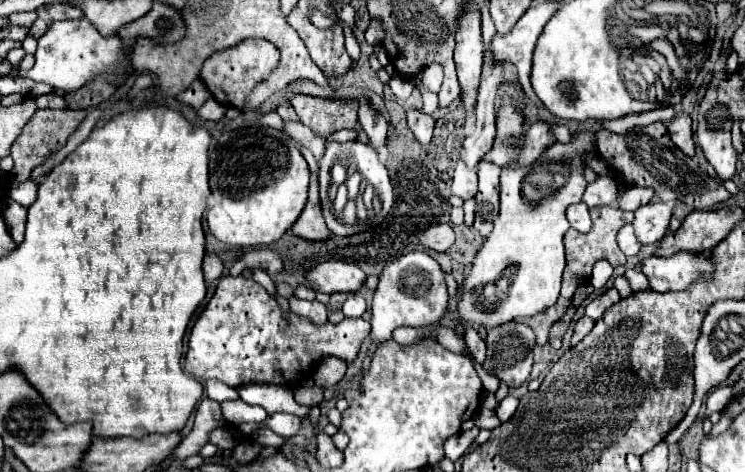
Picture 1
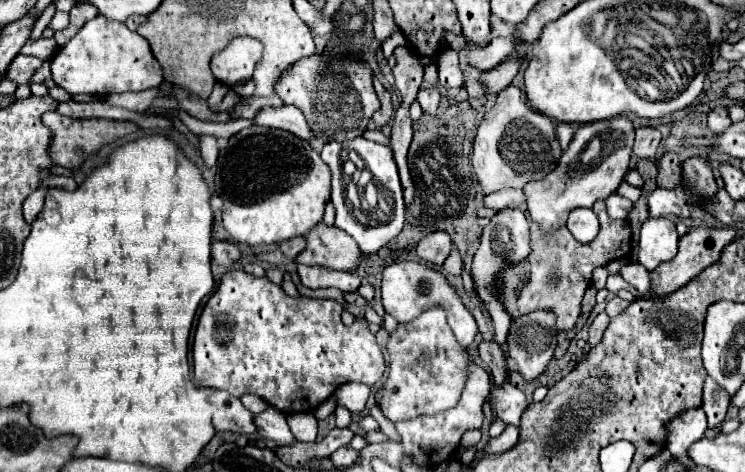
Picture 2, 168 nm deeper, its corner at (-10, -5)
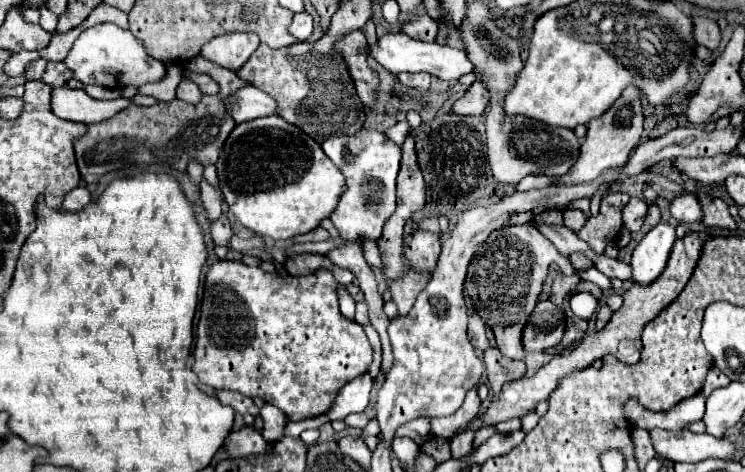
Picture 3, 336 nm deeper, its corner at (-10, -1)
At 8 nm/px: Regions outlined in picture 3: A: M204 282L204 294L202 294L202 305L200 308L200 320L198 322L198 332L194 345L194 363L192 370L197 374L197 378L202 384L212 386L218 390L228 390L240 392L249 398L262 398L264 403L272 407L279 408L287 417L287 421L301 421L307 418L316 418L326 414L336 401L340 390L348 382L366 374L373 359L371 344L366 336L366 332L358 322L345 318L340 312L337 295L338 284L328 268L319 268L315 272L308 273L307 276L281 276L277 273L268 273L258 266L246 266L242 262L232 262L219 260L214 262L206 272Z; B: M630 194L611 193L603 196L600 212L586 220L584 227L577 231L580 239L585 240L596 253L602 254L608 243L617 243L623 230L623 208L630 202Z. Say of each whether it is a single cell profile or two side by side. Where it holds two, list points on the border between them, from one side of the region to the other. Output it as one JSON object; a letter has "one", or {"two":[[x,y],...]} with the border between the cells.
{"A":"one","B":"one"}

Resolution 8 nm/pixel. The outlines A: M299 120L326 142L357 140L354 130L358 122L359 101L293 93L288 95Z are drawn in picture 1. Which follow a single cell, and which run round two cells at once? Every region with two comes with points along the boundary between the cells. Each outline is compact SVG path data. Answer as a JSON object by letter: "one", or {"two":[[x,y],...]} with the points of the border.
{"A":{"two":[[353,129],[342,128],[336,130],[325,139]]}}

